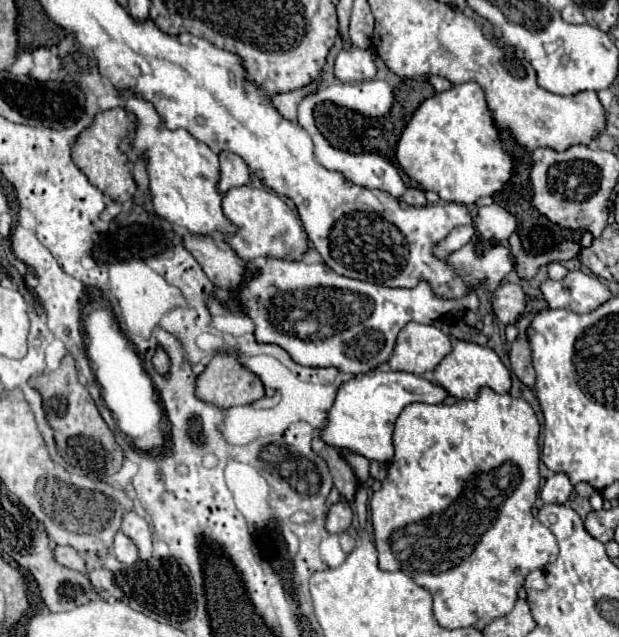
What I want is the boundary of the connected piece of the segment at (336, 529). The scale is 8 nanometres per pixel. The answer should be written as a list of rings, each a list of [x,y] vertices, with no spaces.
[[[339,501],[339,503],[329,507],[327,517],[325,517],[325,529],[329,533],[343,533],[343,531],[349,529],[351,519],[353,519],[353,511],[351,511],[349,503],[347,501]]]

